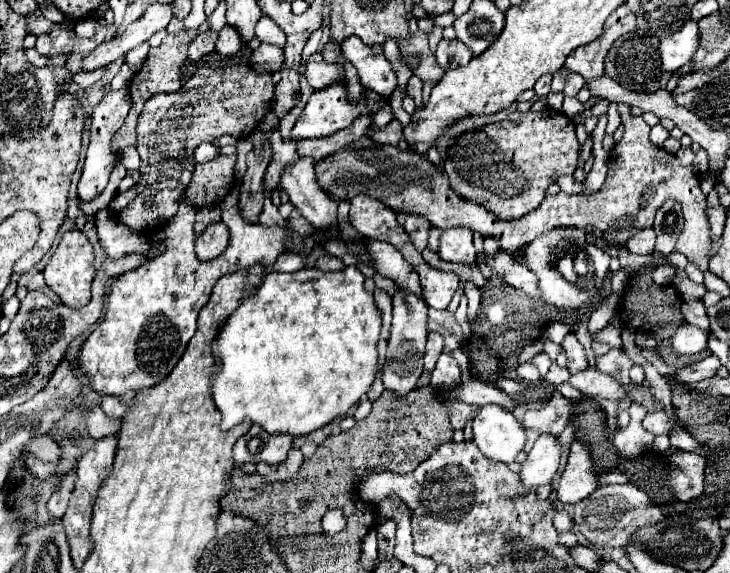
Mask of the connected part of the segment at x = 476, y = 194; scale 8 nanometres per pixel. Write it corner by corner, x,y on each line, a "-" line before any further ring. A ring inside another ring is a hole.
544,108
540,112
514,112
500,124
490,124
482,130
466,132
456,140
454,146
450,146
448,154
450,156
442,164
442,168
452,180
452,188
456,188
456,192
460,192
466,200
476,200
478,204
500,216
500,220
516,220
518,216
532,212
544,200
544,192
550,186
552,178
572,176
576,172
580,142
570,118
566,118
558,110

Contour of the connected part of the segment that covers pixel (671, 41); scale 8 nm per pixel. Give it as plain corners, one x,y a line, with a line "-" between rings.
688,20
676,34
672,34
660,42
662,70
676,72
678,68
682,68
686,62
692,60
698,46
700,46
698,22

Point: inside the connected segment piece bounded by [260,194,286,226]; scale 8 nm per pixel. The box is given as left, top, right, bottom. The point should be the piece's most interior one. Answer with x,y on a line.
270,216

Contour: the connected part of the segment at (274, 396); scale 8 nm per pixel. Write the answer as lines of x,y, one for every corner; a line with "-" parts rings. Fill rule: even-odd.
348,266
340,272
324,272
318,268
302,268
292,274
268,274
264,284
256,290
254,296
244,300
240,308
224,322
224,328
214,340
214,354
222,360
222,366
216,368
212,390
214,390
214,402
216,408
222,412
222,428
230,430
232,426
240,424
242,420
252,420
254,424
260,424
268,434
290,434
290,436
306,436
328,422
332,422
336,416
344,416
352,406
356,406
372,388
376,370
378,370
378,340
380,340
380,328
382,328
382,316
374,302
372,292
364,290
364,276
356,266

